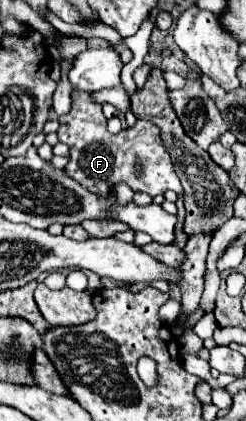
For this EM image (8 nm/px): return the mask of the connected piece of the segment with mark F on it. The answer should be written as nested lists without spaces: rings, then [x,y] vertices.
[[[73,91],[71,93],[71,111],[69,115],[65,117],[59,117],[59,131],[57,131],[57,137],[61,143],[69,145],[69,153],[71,153],[71,161],[67,163],[65,167],[65,173],[69,173],[69,177],[73,177],[75,181],[79,181],[81,185],[85,185],[91,193],[97,193],[97,195],[109,195],[113,191],[113,187],[121,181],[125,181],[133,191],[145,191],[149,193],[151,197],[155,195],[163,195],[167,189],[173,189],[177,195],[183,193],[181,189],[181,183],[179,183],[179,177],[173,169],[173,161],[171,161],[171,155],[169,151],[165,149],[163,141],[161,141],[161,133],[159,129],[149,123],[149,121],[137,121],[137,125],[133,129],[127,129],[119,135],[111,135],[107,131],[107,119],[101,111],[101,105],[95,103],[89,93],[81,93],[81,91]]]

